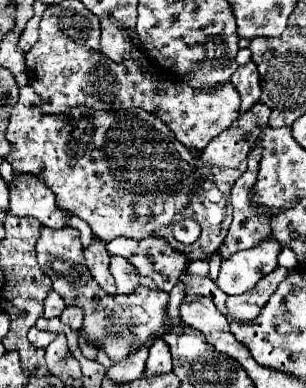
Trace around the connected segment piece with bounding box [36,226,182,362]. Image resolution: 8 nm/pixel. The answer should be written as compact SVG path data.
M64 226L60 230L42 228L38 244L38 264L50 276L52 288L62 296L66 304L80 306L84 310L84 336L94 348L106 350L112 362L124 360L130 352L140 348L154 330L158 330L162 324L168 322L166 330L172 330L174 326L182 326L182 320L168 320L166 318L166 302L168 294L164 290L150 290L150 288L138 288L132 296L108 296L92 276L88 276L82 244L80 244L80 232Z

